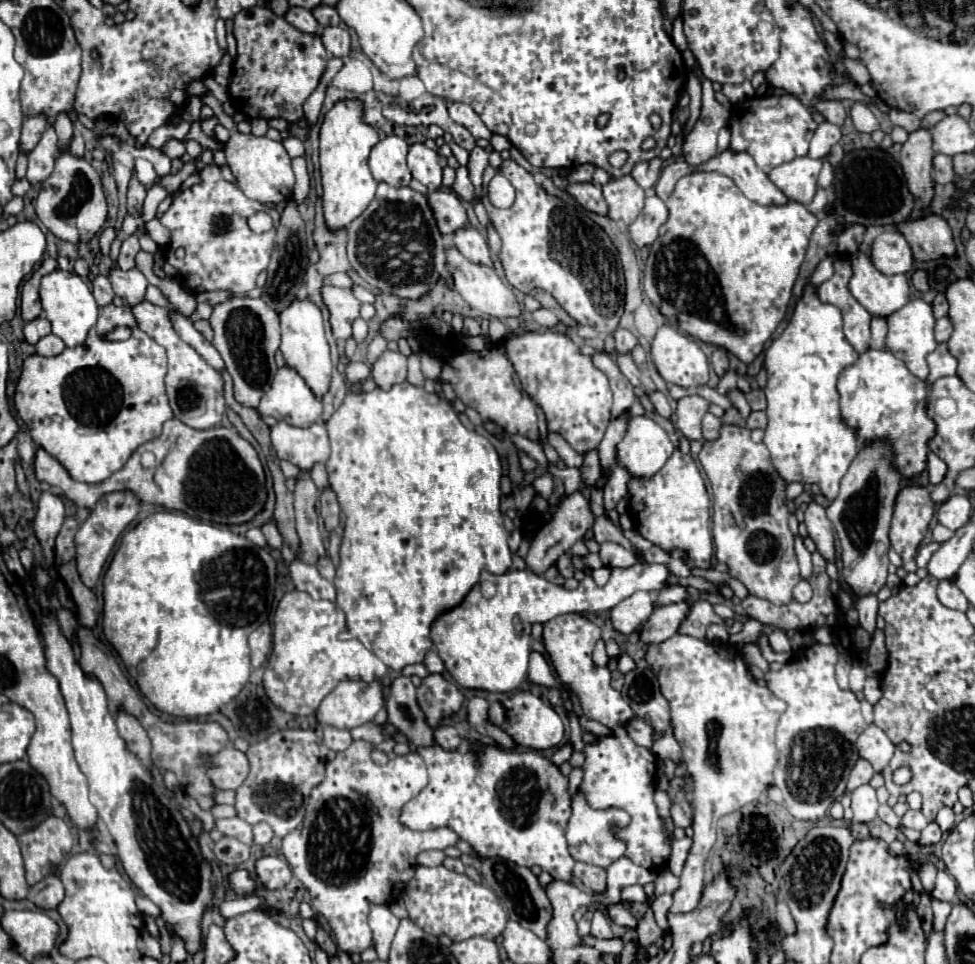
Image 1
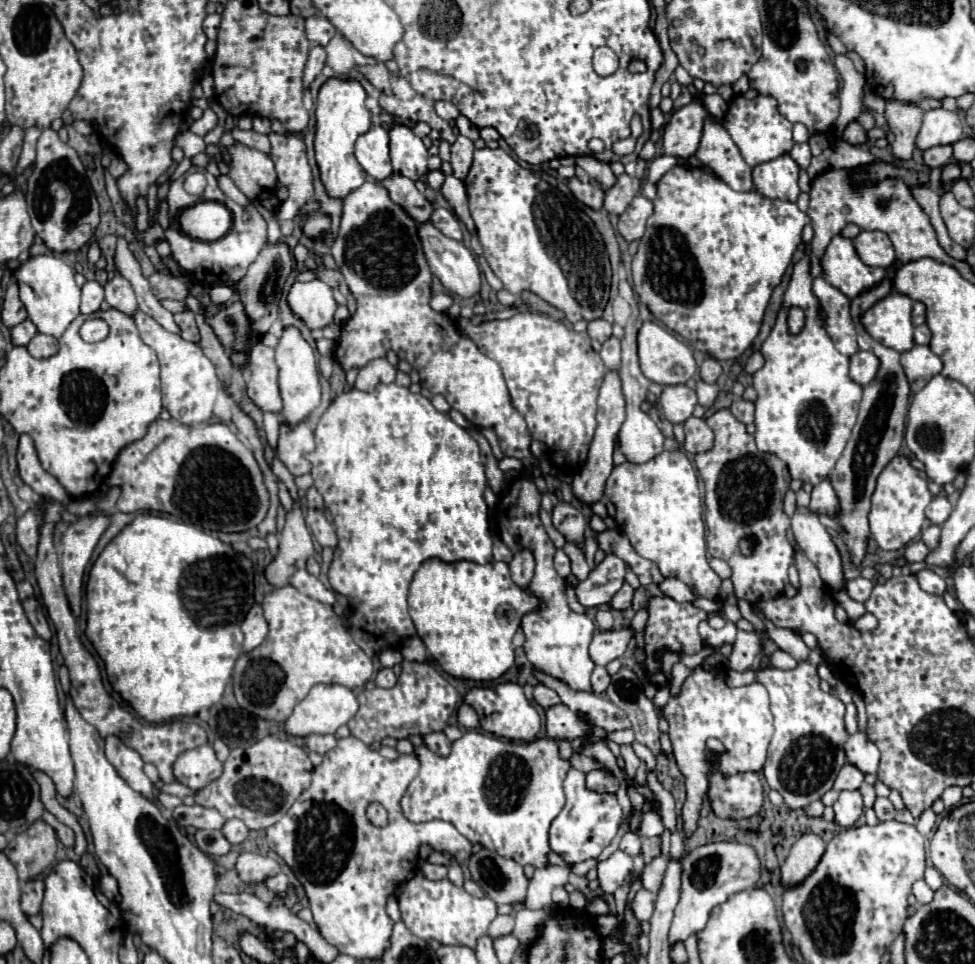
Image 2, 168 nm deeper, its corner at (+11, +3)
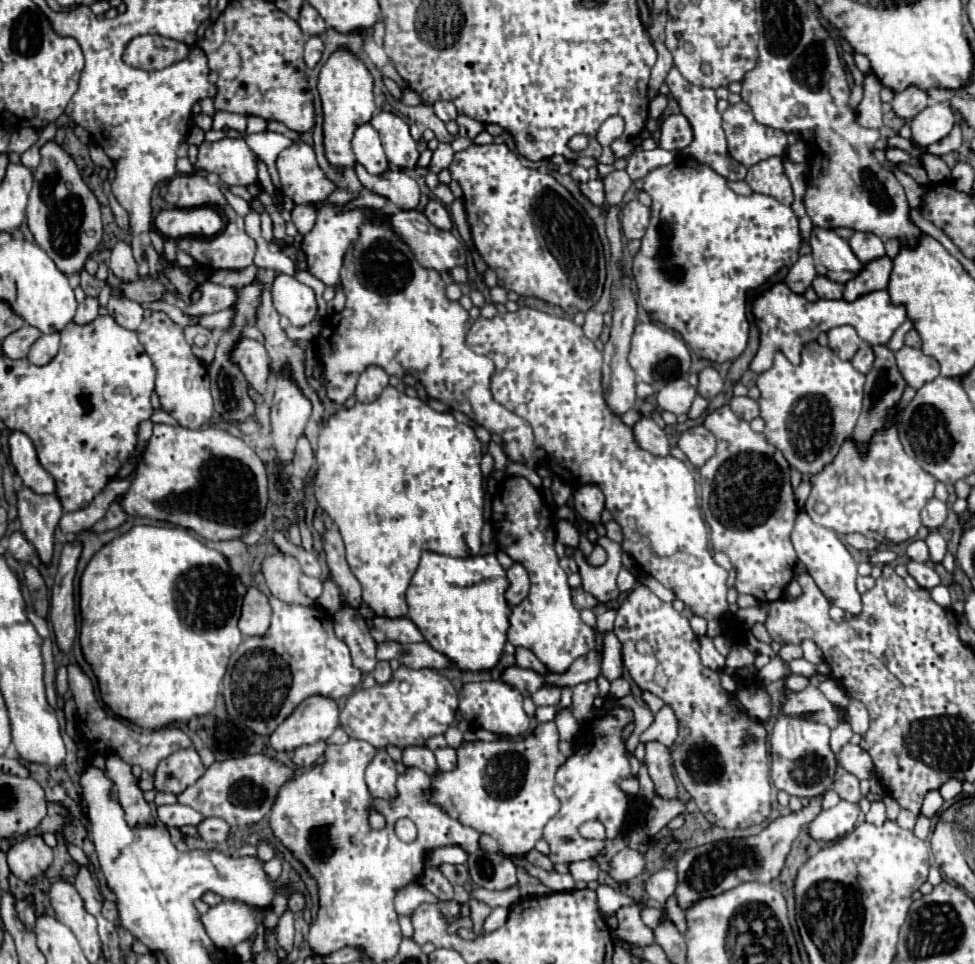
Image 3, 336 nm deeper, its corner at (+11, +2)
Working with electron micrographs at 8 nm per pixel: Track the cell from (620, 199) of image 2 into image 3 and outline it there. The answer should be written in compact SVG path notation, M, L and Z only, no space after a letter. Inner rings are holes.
M682 157L670 165L652 169L652 173L638 179L634 185L652 197L650 225L632 263L640 305L648 315L652 315L652 321L670 329L674 327L698 357L716 363L734 361L748 343L748 297L778 269L790 267L798 261L798 217L790 207L782 205L774 197L758 193L752 193L750 197L736 195L724 177L692 157Z

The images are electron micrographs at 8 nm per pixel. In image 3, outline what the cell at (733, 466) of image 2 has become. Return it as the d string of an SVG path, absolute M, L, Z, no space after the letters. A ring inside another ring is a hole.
M722 405L704 419L704 427L714 433L718 447L716 455L700 469L702 487L702 511L712 529L714 551L726 553L736 567L736 589L738 593L754 595L762 603L772 603L782 597L786 585L794 577L796 551L790 543L790 533L798 515L794 489L790 485L790 465L784 455L766 441L764 433L754 433L750 423L736 417L728 405Z

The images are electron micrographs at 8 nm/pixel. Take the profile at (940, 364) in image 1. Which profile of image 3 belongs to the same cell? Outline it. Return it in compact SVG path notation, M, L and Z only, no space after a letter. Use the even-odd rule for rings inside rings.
M904 345L900 351L896 351L896 365L898 365L904 381L914 389L920 389L924 383L936 379L940 373L940 365L936 359L932 359L932 357L924 355L920 349L914 349L908 345Z

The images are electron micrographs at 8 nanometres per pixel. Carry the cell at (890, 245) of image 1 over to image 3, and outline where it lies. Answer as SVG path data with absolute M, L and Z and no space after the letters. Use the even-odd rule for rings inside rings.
M854 233L848 243L850 243L854 255L860 259L860 263L868 263L872 259L886 255L882 239L876 237L874 233Z

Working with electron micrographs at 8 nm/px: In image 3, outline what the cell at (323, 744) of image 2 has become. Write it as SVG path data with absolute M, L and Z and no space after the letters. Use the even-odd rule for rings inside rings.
M320 741L316 745L304 745L304 747L298 747L292 755L292 763L296 767L312 767L316 763L316 759L324 753L326 749L326 743Z

